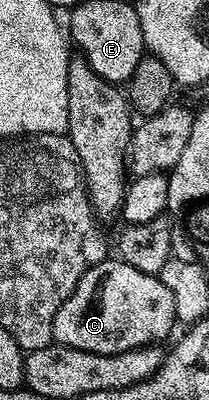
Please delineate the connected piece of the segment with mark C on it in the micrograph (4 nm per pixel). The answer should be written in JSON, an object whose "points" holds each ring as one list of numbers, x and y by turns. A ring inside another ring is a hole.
{"points":[[121,259,95,264,77,282,53,318,53,341,93,354,121,354,125,350,158,345,177,324,175,295,159,276,133,270]]}

